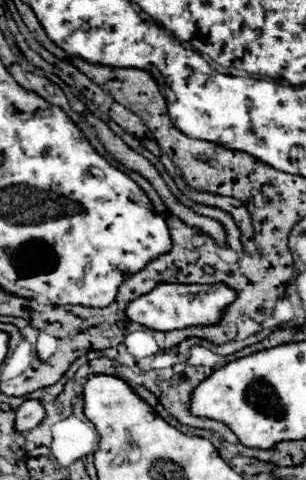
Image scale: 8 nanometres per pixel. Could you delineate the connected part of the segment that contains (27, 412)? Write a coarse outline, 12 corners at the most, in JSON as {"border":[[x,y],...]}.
{"border":[[40,400],[16,410],[16,430],[32,430],[46,416]]}

